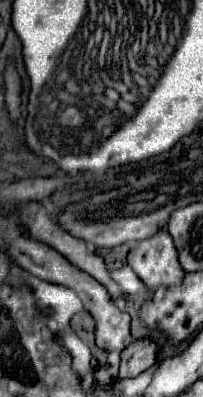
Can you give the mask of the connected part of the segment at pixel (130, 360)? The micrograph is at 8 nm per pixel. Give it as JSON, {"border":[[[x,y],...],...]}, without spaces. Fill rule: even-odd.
{"border":[[[143,338],[127,346],[121,354],[121,368],[117,380],[139,376],[143,370],[155,366],[159,356],[159,346],[151,338]]]}

